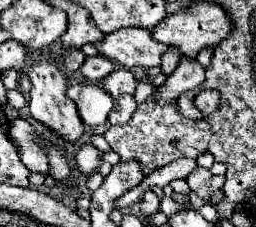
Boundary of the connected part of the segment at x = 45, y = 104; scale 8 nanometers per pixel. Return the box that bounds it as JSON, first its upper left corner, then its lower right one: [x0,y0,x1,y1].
[28,53,84,143]

